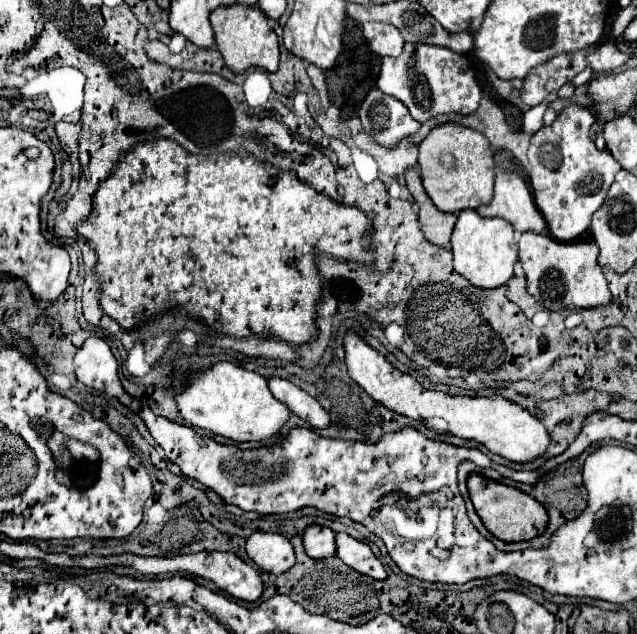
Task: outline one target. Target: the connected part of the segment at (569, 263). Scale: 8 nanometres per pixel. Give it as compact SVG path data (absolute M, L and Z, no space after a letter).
M524 231L520 233L520 239L518 239L518 261L522 263L522 269L526 273L526 289L544 307L554 311L562 311L568 305L598 307L602 303L610 303L608 283L596 261L596 255L598 255L598 247L594 241L558 241L548 233L534 233L534 231Z

